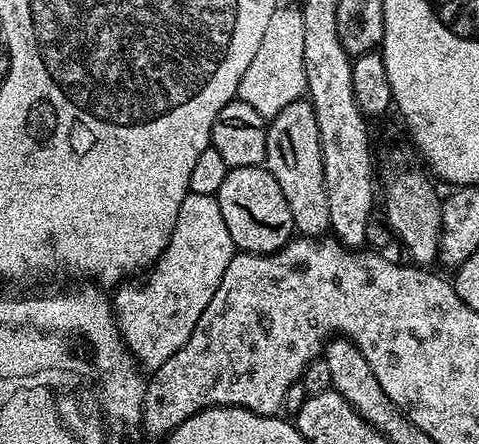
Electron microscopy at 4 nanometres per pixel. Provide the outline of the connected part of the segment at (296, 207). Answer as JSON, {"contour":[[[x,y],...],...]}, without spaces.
{"contour":[[[308,98],[291,101],[268,120],[264,166],[275,177],[275,181],[279,181],[283,197],[287,197],[296,234],[301,237],[324,236],[329,231],[331,212],[327,206],[319,125],[315,121],[315,109],[309,104]]]}

